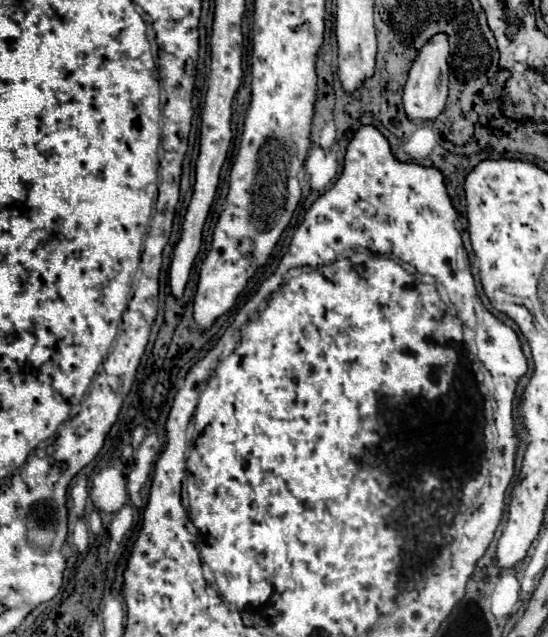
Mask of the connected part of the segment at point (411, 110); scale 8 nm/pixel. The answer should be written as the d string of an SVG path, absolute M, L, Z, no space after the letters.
M432 37L420 51L404 85L404 111L410 121L434 121L446 105L448 97L448 37Z

